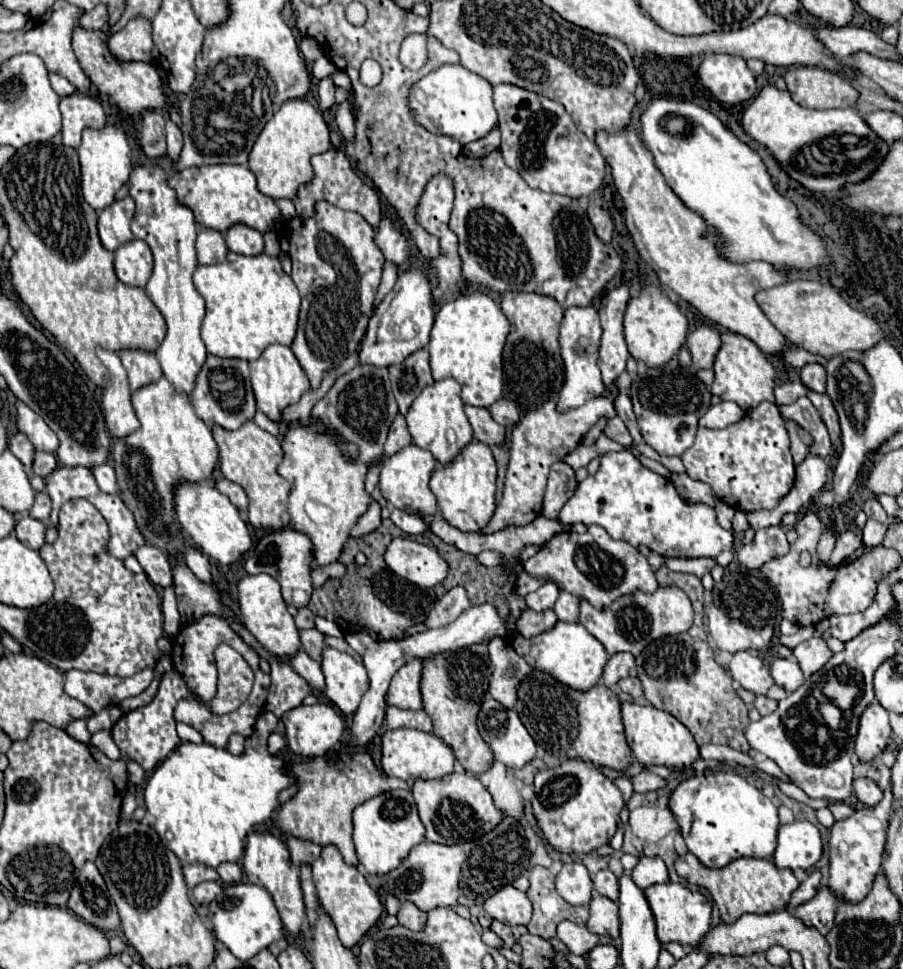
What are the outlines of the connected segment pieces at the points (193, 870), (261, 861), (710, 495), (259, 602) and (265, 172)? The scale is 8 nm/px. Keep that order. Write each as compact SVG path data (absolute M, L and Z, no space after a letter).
M183 865L183 875L185 875L185 883L189 889L193 889L195 885L199 885L203 881L217 881L219 879L217 871L207 865Z
M251 833L247 839L247 847L245 847L243 871L247 873L249 883L265 885L265 889L269 889L269 895L273 897L277 911L281 913L281 921L283 921L285 931L291 937L297 937L303 929L305 903L303 903L301 885L299 885L299 867L291 863L287 845L281 839L273 837L271 833Z
M673 473L671 475L671 483L675 485L675 489L679 491L679 495L687 503L705 503L705 505L713 507L715 501L717 501L717 497L715 497L715 493L711 491L709 485L705 485L701 481L695 481L689 475L685 475L685 473L681 473L681 475Z
M247 575L239 583L239 609L241 609L241 623L273 653L273 657L285 657L285 661L291 661L301 649L299 631L293 623L291 613L287 611L287 605L281 597L279 583L269 575Z
M305 99L287 101L259 133L251 153L249 169L257 177L257 189L271 199L293 199L297 189L313 181L311 157L331 147L325 117Z

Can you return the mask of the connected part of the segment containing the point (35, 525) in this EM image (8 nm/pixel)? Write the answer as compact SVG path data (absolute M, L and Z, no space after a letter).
M23 515L17 519L15 525L15 537L27 545L29 549L39 549L45 543L45 525L29 515Z

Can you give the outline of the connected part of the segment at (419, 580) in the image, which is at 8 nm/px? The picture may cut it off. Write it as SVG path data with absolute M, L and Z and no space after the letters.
M393 539L385 561L391 571L419 587L433 587L447 575L447 563L437 555L435 547L409 539Z

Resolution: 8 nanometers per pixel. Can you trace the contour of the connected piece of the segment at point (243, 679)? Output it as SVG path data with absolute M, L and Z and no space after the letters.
M222 643L215 650L218 670L218 692L209 701L211 711L223 715L237 709L251 693L253 671L247 661L229 645Z

